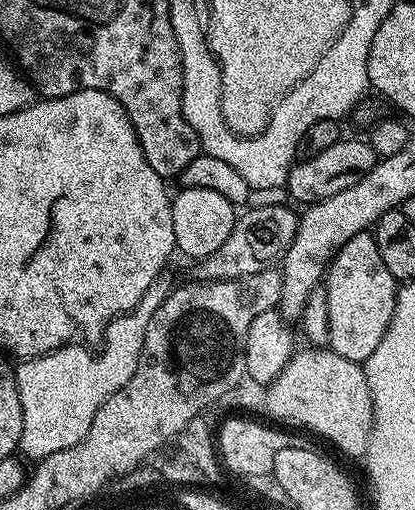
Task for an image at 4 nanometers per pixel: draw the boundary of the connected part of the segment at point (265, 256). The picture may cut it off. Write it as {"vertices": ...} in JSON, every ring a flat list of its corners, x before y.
{"vertices":[[267,203,238,216,229,237,215,253,203,258,194,278,199,281,229,281,261,273,278,264,299,228,299,215,279,203]]}

